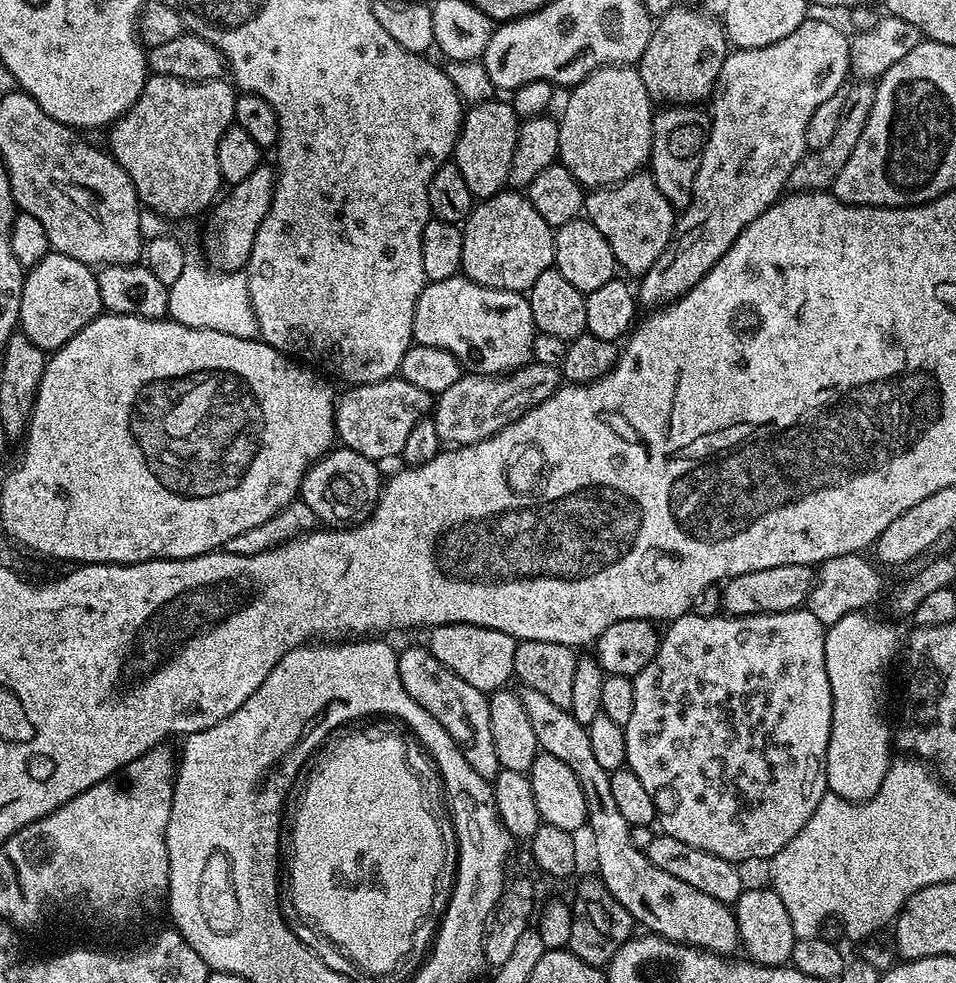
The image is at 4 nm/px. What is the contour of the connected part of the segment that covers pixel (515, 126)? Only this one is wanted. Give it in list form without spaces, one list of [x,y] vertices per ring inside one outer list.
[[[507,99],[483,100],[465,111],[464,121],[456,139],[454,163],[458,170],[462,170],[462,178],[466,186],[470,186],[473,197],[494,196],[508,184],[519,129],[520,120]]]

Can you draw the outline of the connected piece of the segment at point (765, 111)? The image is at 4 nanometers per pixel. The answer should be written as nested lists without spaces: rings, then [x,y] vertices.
[[[813,18],[804,19],[798,26],[798,30],[794,30],[794,34],[786,34],[786,38],[778,38],[778,42],[774,42],[770,46],[762,46],[761,48],[738,48],[729,51],[727,58],[722,62],[720,76],[716,80],[716,87],[710,97],[710,105],[712,104],[712,108],[710,107],[710,123],[704,141],[704,149],[700,155],[698,174],[694,178],[692,196],[688,199],[688,204],[679,213],[672,234],[672,240],[666,246],[666,250],[660,255],[660,260],[654,262],[654,266],[650,266],[650,270],[639,277],[638,280],[638,284],[640,284],[640,292],[638,288],[638,300],[641,305],[644,306],[645,304],[648,310],[656,310],[661,306],[667,306],[671,304],[672,301],[678,299],[679,296],[686,295],[686,293],[716,265],[718,258],[722,258],[722,254],[726,254],[726,250],[730,250],[730,246],[736,241],[738,234],[742,234],[742,230],[746,230],[746,226],[750,226],[750,222],[754,222],[754,218],[761,216],[770,205],[775,204],[777,200],[781,199],[794,166],[803,158],[806,149],[809,147],[808,123],[811,122],[812,115],[814,115],[840,87],[842,87],[841,89],[845,87],[844,79],[849,79],[850,76],[848,66],[848,59],[850,58],[850,50],[848,49],[850,43],[849,37],[847,35],[844,37],[834,25],[827,24],[824,20],[812,19]]]

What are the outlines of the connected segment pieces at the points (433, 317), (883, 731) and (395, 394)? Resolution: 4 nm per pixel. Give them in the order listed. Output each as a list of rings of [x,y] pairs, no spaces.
[[[463,274],[425,283],[412,319],[412,338],[415,343],[446,350],[469,373],[482,376],[498,376],[513,372],[515,368],[523,368],[529,363],[532,343],[537,335],[536,323],[530,314],[530,302],[525,293],[483,288]]]
[[[867,611],[846,614],[846,618],[827,625],[824,634],[826,678],[830,678],[832,695],[826,782],[829,792],[855,804],[869,800],[882,786],[882,778],[886,778],[894,759],[892,732],[884,717],[884,695],[888,692],[888,667],[895,656],[897,659],[902,636],[890,621],[868,615],[872,614]]]
[[[399,378],[374,382],[373,384],[358,384],[344,391],[348,392],[339,393],[336,402],[337,441],[343,447],[354,450],[358,454],[377,462],[385,462],[384,460],[390,459],[391,456],[399,457],[410,430],[414,430],[416,423],[425,419],[434,408],[433,393],[418,390],[418,386],[413,386],[412,383]]]

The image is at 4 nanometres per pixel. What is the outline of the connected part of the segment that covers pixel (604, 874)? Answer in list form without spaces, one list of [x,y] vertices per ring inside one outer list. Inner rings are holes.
[[[524,688],[521,693],[518,699],[526,710],[526,718],[530,718],[530,726],[534,726],[537,749],[558,758],[558,762],[566,762],[566,766],[574,770],[574,778],[578,778],[582,786],[588,815],[586,828],[587,831],[592,831],[592,848],[596,851],[596,868],[600,871],[597,872],[598,878],[604,883],[606,890],[610,890],[610,894],[614,894],[614,898],[622,902],[622,906],[626,906],[633,921],[639,927],[641,924],[644,927],[641,929],[649,933],[673,940],[675,944],[689,944],[691,948],[702,948],[706,952],[735,953],[732,951],[740,948],[735,911],[729,905],[718,902],[718,898],[710,898],[710,894],[702,894],[702,890],[694,890],[694,886],[674,878],[674,874],[666,874],[666,870],[658,870],[658,866],[650,862],[647,851],[637,848],[635,842],[632,841],[632,828],[626,822],[626,818],[618,814],[618,805],[614,802],[610,791],[610,774],[602,770],[602,766],[598,766],[594,754],[590,751],[587,727],[576,721],[569,709],[554,706],[554,702],[550,702],[550,698],[546,698],[543,694],[538,694],[538,690]]]

